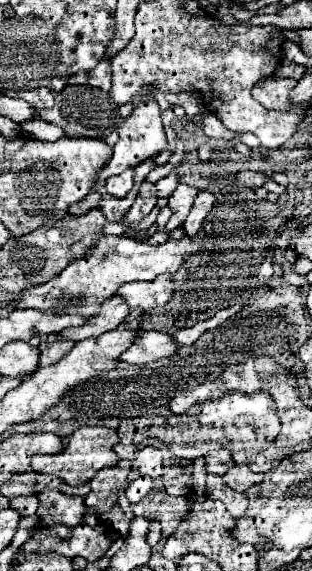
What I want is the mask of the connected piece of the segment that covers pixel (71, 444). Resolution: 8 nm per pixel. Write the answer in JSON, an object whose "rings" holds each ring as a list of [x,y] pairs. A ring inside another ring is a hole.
{"rings":[[[82,426],[72,436],[68,436],[68,444],[66,444],[66,450],[62,454],[52,454],[52,456],[36,454],[32,458],[30,468],[34,472],[58,476],[60,480],[64,480],[70,486],[80,486],[84,482],[90,482],[98,470],[118,464],[118,456],[112,450],[114,444],[118,444],[118,442],[120,442],[120,438],[118,438],[116,430],[100,428],[100,426]]]}

